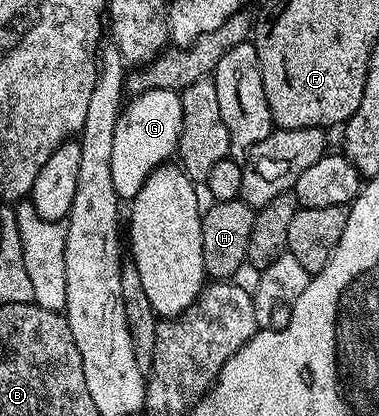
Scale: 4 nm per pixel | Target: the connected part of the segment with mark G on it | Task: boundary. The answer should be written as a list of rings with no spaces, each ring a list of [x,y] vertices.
[[[147,90],[144,94],[136,94],[134,97],[130,99],[120,109],[119,119],[117,120],[117,132],[113,136],[113,188],[117,188],[117,192],[119,193],[120,199],[130,200],[134,198],[137,192],[141,192],[141,184],[145,184],[145,180],[150,176],[156,168],[164,165],[168,161],[167,158],[176,153],[179,148],[179,137],[181,136],[181,97],[176,91],[173,90]]]

